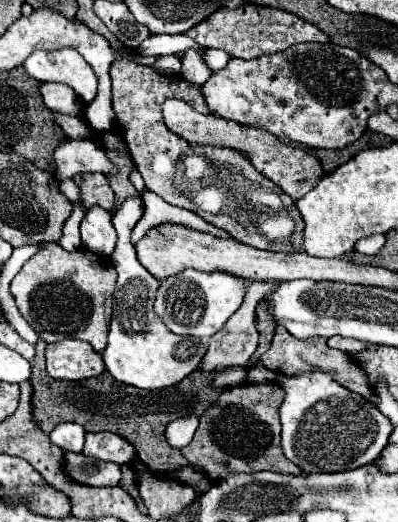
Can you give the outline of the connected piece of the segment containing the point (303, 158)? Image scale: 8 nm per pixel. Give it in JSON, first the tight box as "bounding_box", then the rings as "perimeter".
{"bounding_box":[162,98,324,200],"perimeter":[[[176,98],[166,100],[162,104],[162,112],[164,112],[166,126],[174,134],[178,134],[180,138],[184,138],[184,140],[188,140],[192,144],[226,146],[226,148],[234,148],[234,150],[246,154],[248,160],[252,162],[252,166],[256,170],[260,170],[260,174],[264,174],[276,186],[280,186],[292,200],[300,200],[324,176],[324,170],[322,170],[320,162],[314,156],[310,156],[308,152],[304,152],[298,146],[290,146],[290,144],[282,142],[280,138],[276,138],[276,136],[272,136],[272,134],[268,134],[264,130],[240,126],[236,122],[216,118],[212,114],[200,114],[194,108],[190,108],[190,104],[186,104],[184,100],[176,100]]]}

